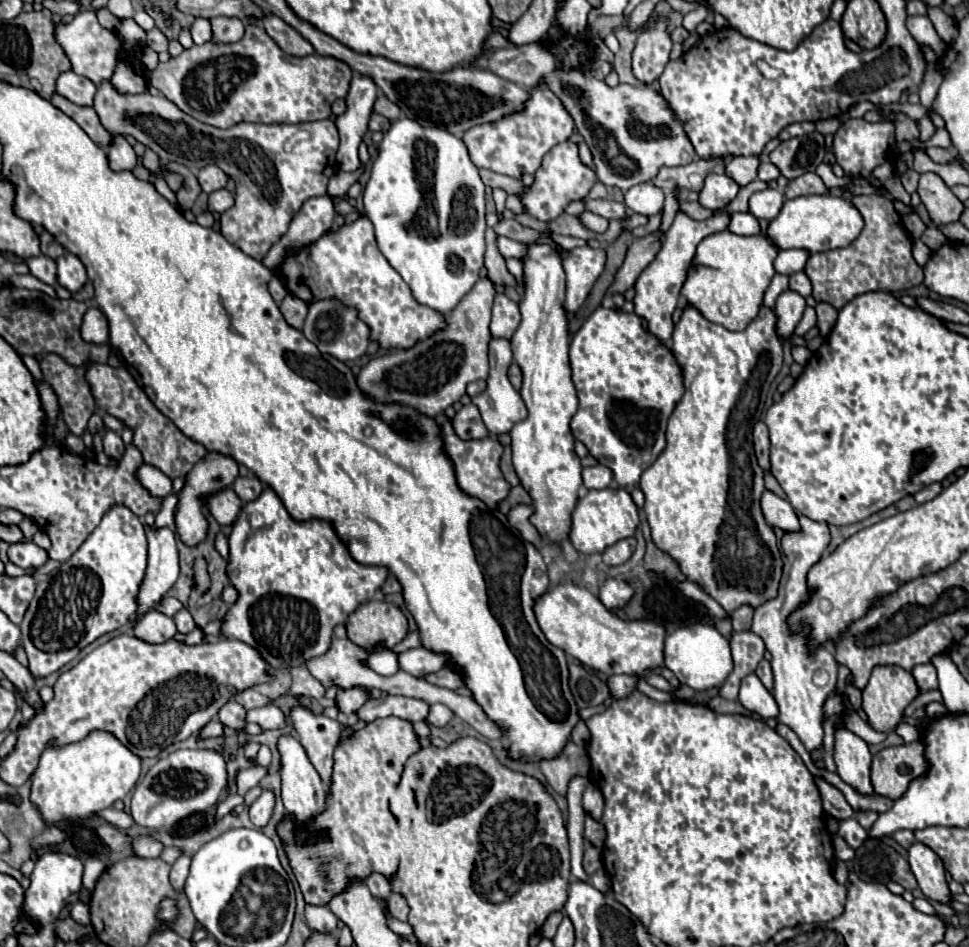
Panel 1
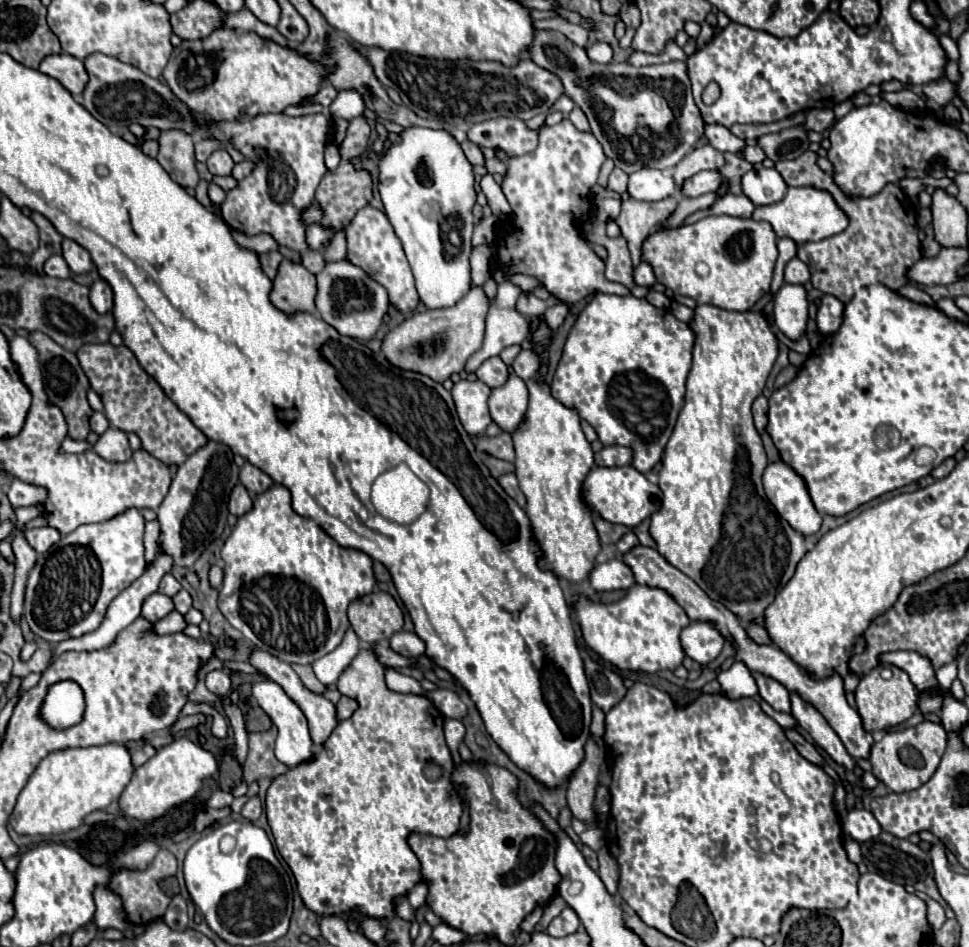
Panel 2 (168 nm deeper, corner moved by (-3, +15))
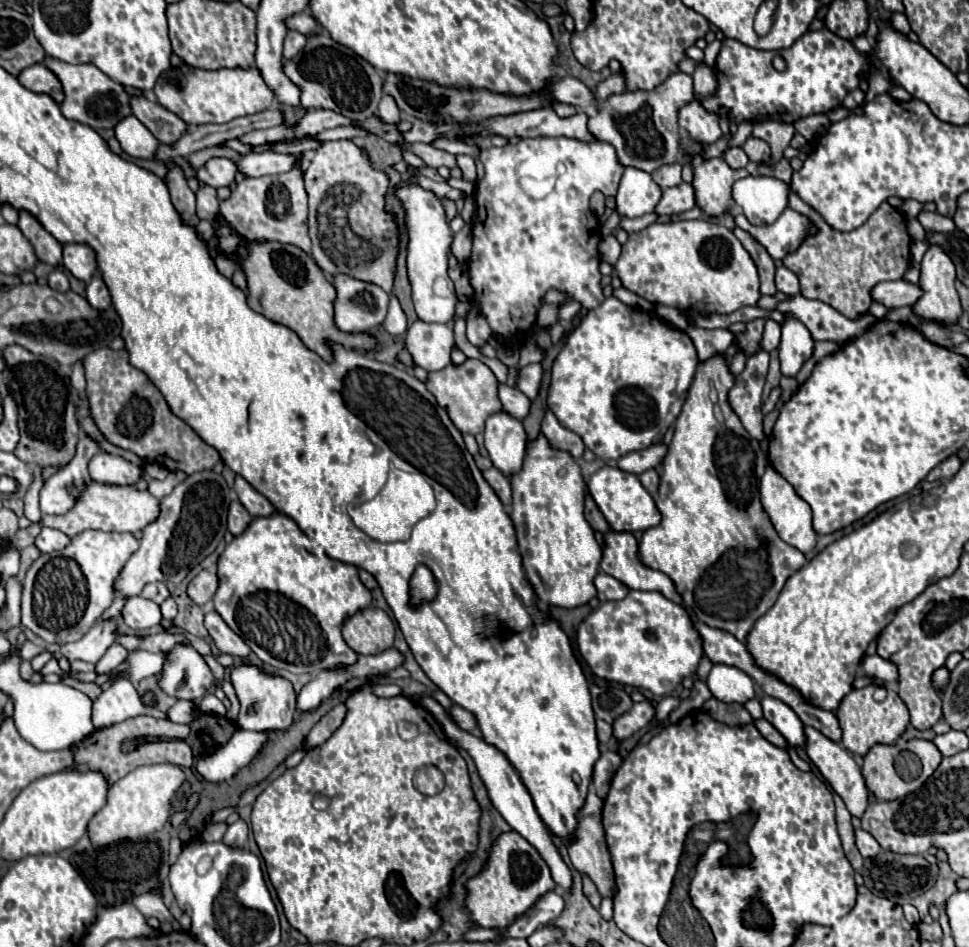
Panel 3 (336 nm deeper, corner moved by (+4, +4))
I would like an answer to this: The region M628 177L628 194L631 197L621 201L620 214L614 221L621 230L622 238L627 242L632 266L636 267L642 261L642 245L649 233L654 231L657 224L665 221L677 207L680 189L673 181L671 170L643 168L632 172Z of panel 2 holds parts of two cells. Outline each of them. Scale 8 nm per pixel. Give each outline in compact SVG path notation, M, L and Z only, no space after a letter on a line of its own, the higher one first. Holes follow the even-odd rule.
M643 168L638 172L632 172L628 177L628 194L635 200L658 202L680 194L671 170Z
M679 196L669 197L658 202L647 202L625 198L621 201L619 216L615 223L620 228L621 236L627 242L632 266L639 266L642 261L643 242L656 228L674 212Z

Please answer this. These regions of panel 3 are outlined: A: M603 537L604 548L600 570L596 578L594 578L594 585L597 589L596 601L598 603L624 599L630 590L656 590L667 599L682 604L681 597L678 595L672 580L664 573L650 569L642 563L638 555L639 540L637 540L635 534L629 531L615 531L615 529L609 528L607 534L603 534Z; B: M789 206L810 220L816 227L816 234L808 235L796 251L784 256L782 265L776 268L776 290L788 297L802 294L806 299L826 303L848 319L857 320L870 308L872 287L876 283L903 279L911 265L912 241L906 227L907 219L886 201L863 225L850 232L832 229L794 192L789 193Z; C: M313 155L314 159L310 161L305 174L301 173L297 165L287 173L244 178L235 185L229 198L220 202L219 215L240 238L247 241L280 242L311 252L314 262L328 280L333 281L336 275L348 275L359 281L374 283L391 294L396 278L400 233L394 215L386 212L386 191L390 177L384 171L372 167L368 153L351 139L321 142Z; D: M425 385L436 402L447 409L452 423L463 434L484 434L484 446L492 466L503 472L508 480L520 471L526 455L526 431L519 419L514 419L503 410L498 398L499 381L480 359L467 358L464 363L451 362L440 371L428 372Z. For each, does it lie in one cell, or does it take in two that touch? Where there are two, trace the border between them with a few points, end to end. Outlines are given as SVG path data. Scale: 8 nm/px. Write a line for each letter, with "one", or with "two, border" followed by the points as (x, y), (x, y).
A: two, border (600, 569), (611, 574), (631, 589)
B: two, border (782, 265), (786, 266), (798, 279), (801, 293)
C: two, border (303, 174), (303, 186), (307, 195), (308, 207), (306, 222), (311, 251)
D: two, border (502, 410), (496, 411), (485, 421), (483, 432)

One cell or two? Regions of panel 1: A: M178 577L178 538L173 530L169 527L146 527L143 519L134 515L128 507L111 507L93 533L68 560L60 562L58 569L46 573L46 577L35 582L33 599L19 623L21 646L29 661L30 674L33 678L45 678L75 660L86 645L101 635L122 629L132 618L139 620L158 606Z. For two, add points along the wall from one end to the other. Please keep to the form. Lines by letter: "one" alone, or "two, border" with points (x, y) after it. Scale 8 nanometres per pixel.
A: two, border (146, 527), (146, 565), (141, 583), (135, 595), (136, 608), (134, 617)

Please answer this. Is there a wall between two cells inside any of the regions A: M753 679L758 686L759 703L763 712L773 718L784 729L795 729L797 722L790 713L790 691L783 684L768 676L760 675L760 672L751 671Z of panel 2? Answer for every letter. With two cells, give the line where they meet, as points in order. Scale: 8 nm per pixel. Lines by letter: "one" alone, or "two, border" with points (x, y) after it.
A: two, border (759, 700), (764, 699), (774, 709), (789, 713)

